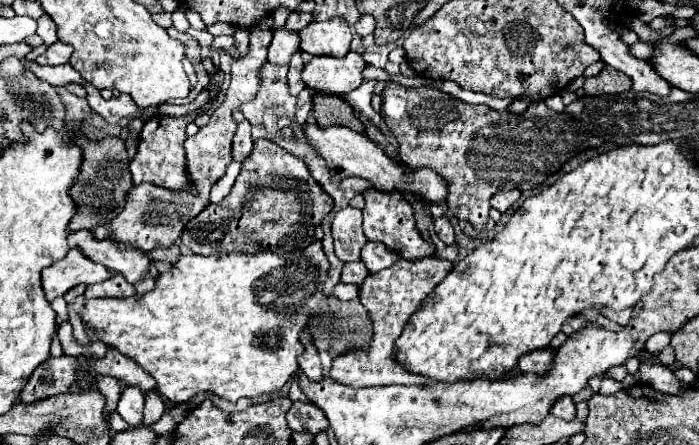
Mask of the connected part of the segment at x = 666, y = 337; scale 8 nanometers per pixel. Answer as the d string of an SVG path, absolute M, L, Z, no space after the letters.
M659 332L654 334L647 340L645 345L648 345L647 351L652 355L658 354L660 350L663 350L670 344L672 335L670 332Z

